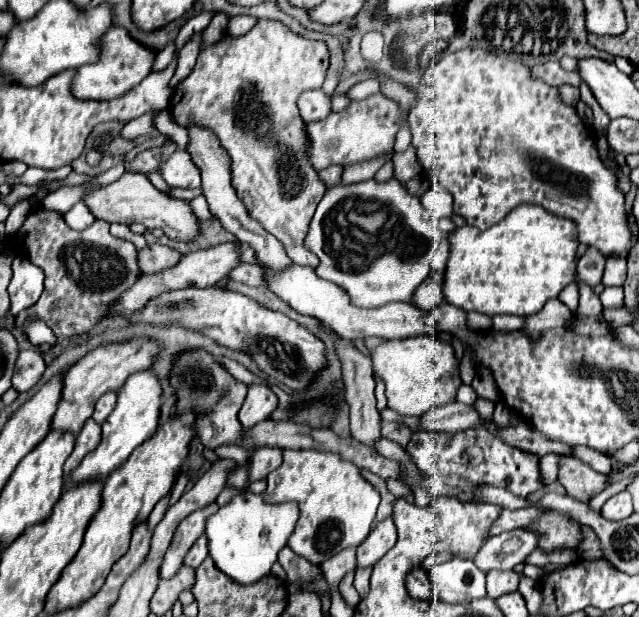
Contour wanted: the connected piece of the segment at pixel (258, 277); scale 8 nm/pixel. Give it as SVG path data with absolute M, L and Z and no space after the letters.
M240 264L238 268L234 268L228 278L232 280L238 280L242 284L248 284L248 286L262 286L266 280L264 280L264 268L260 268L260 264Z

